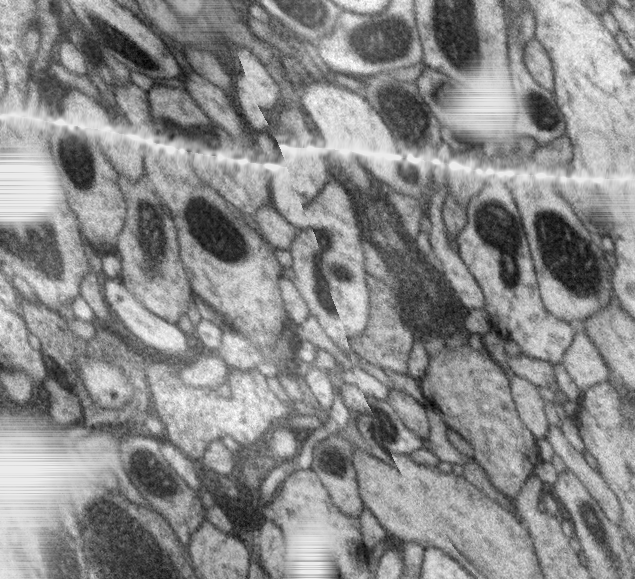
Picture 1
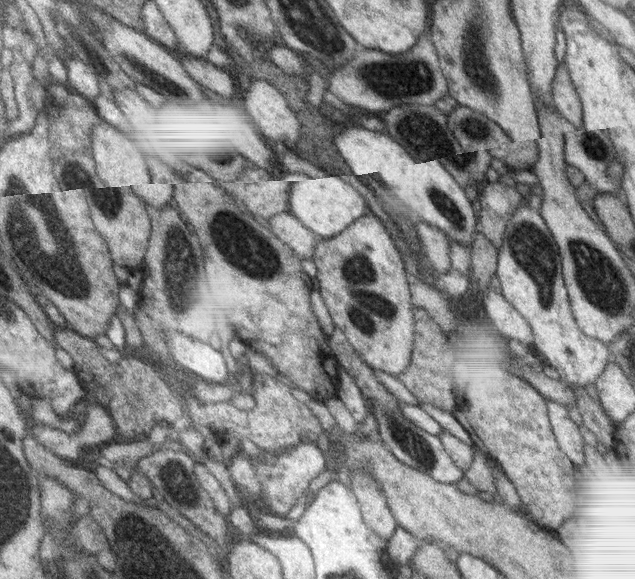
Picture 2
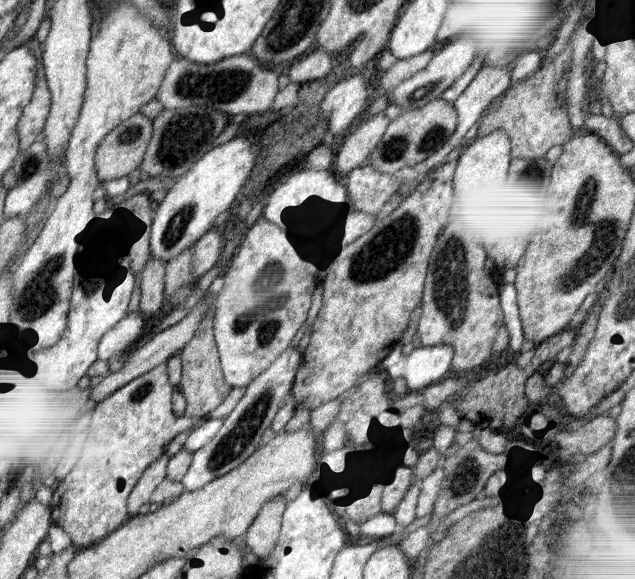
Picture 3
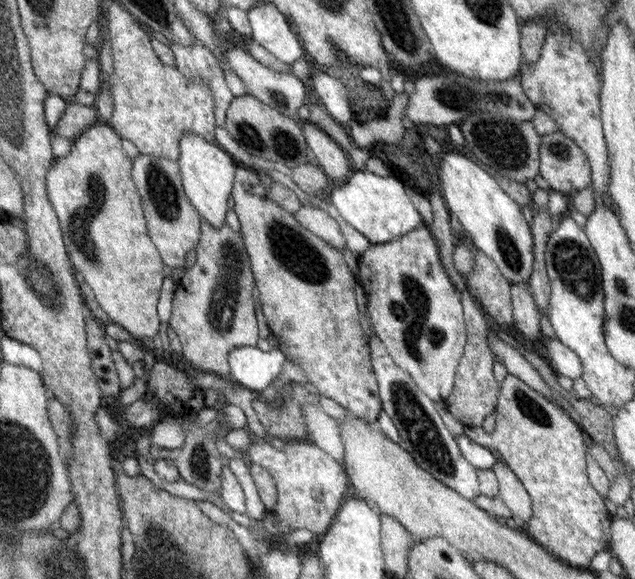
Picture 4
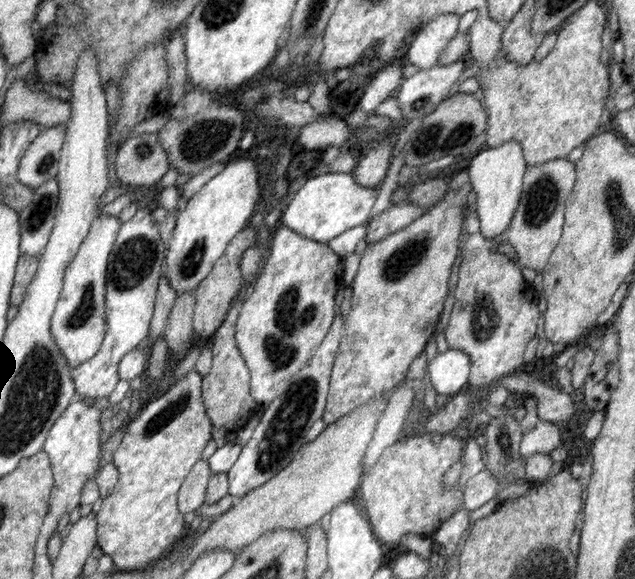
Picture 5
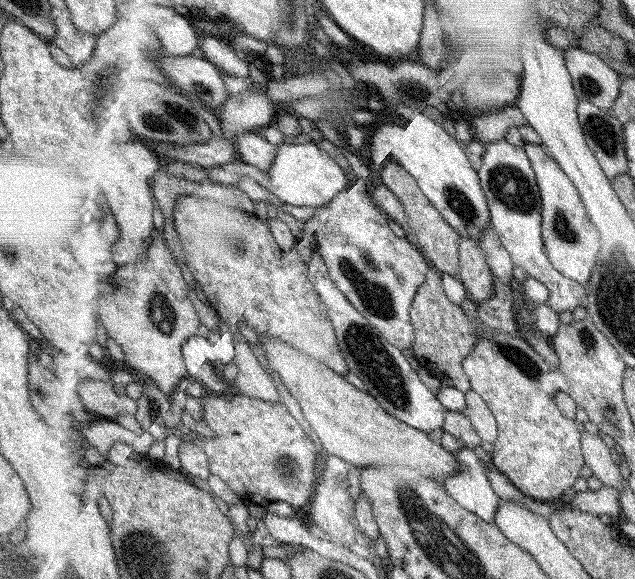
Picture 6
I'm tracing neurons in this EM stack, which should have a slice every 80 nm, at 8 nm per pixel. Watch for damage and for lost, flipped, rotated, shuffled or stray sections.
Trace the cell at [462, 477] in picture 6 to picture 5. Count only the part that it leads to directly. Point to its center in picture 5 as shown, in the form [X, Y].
[210, 565]

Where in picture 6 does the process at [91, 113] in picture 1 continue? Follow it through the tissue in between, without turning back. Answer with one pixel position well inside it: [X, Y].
[125, 168]

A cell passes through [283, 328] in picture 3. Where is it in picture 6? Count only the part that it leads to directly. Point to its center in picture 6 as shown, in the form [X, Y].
[379, 276]

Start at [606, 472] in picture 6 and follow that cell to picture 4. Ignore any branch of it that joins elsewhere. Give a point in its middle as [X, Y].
[627, 545]

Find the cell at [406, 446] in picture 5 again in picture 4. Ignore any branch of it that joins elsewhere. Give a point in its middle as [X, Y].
[310, 484]

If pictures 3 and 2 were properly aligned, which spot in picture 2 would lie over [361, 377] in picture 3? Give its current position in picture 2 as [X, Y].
[276, 374]

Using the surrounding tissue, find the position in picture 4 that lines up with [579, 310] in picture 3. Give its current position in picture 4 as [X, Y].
[96, 299]

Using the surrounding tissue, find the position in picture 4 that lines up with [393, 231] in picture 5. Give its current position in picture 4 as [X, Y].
[313, 231]

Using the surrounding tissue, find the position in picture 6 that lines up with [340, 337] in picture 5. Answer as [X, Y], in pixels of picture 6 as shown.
[316, 290]

